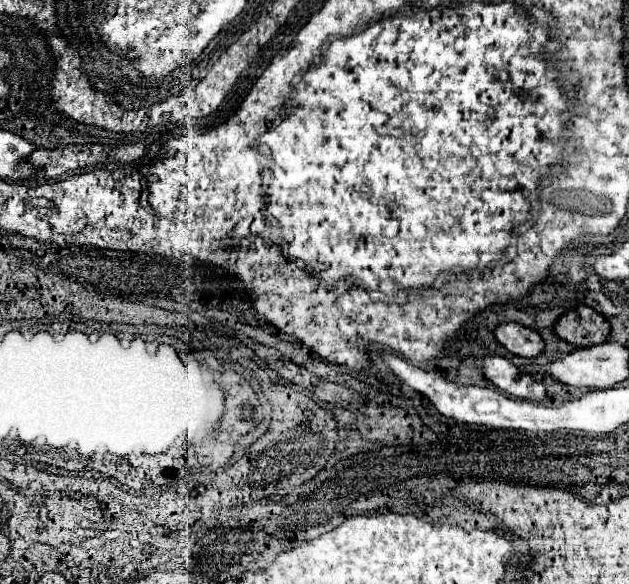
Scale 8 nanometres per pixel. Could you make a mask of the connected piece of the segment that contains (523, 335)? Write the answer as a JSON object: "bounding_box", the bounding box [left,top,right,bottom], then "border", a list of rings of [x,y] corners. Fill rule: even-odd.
{"bounding_box":[494,323,544,357],"border":[[[500,323],[494,329],[498,343],[502,343],[510,353],[518,357],[534,357],[544,351],[544,341],[540,335],[520,323]]]}

